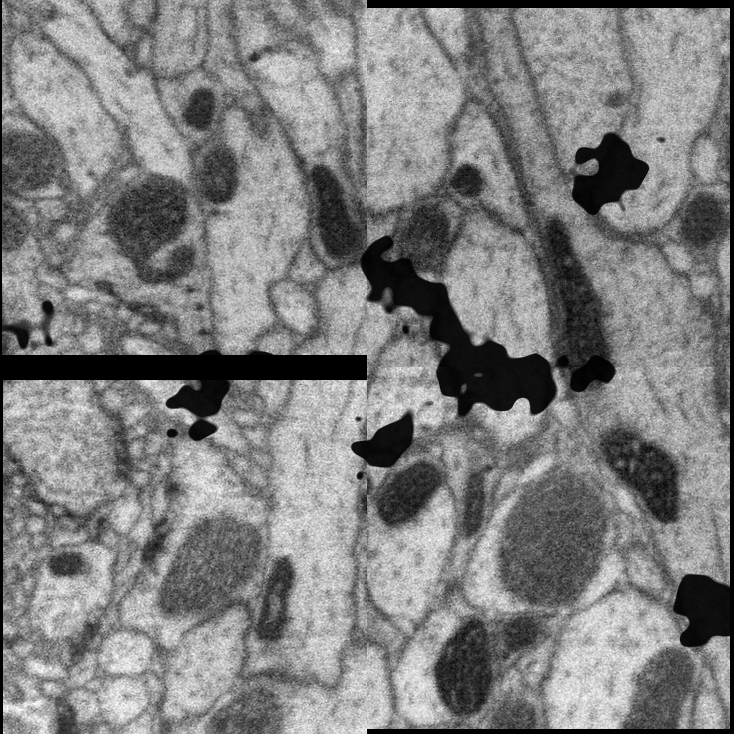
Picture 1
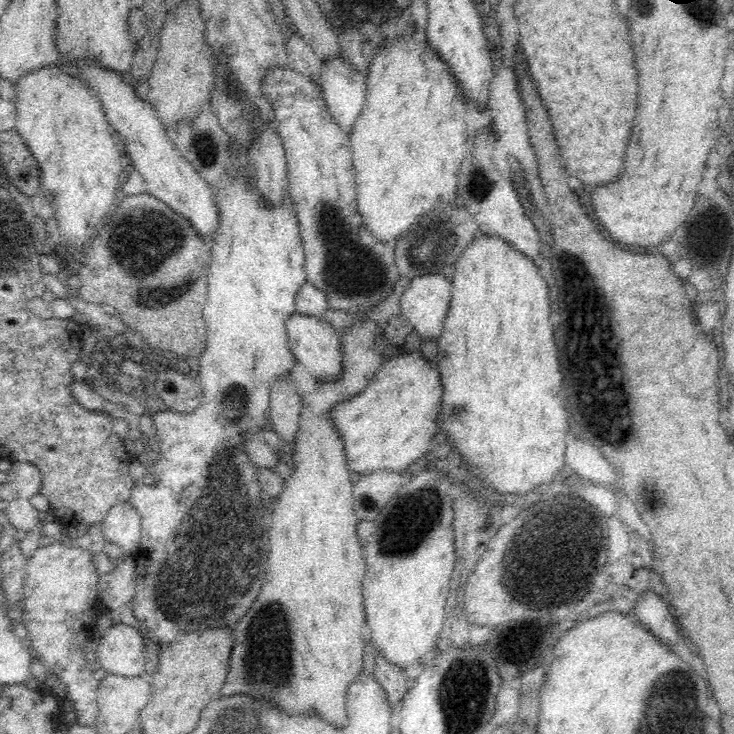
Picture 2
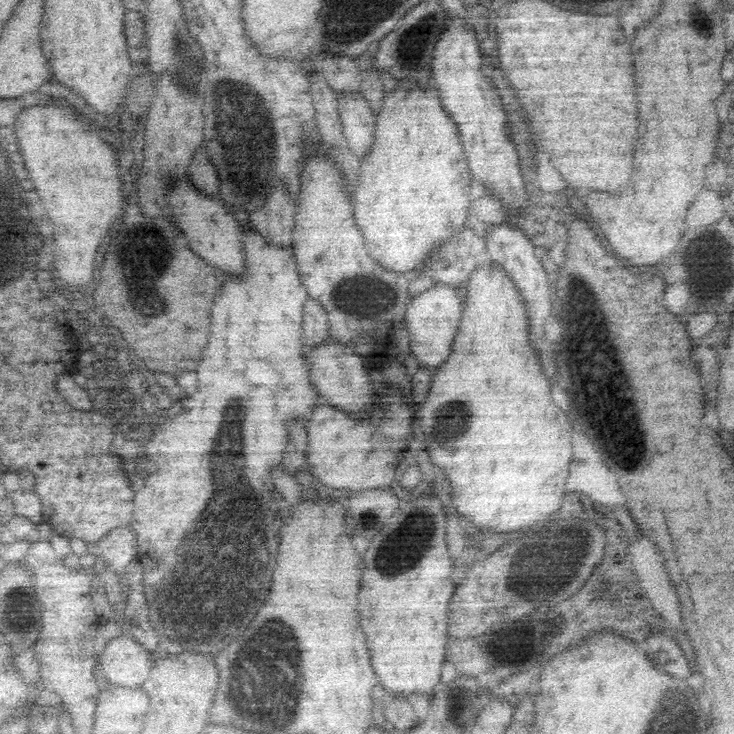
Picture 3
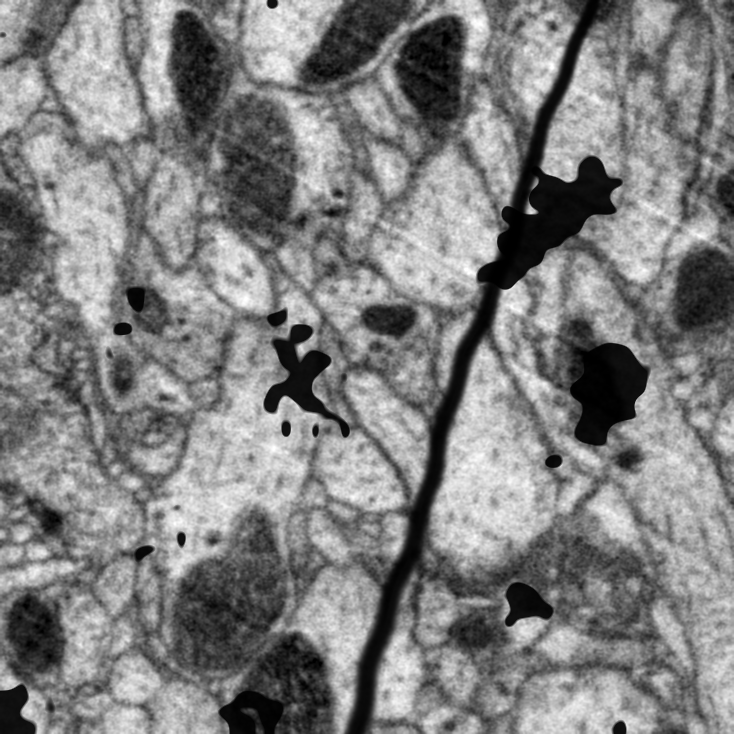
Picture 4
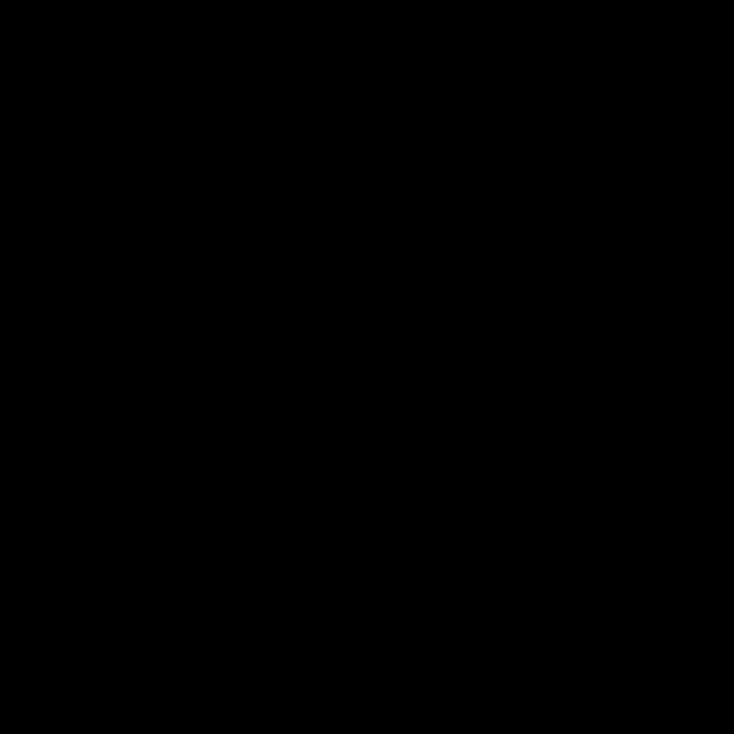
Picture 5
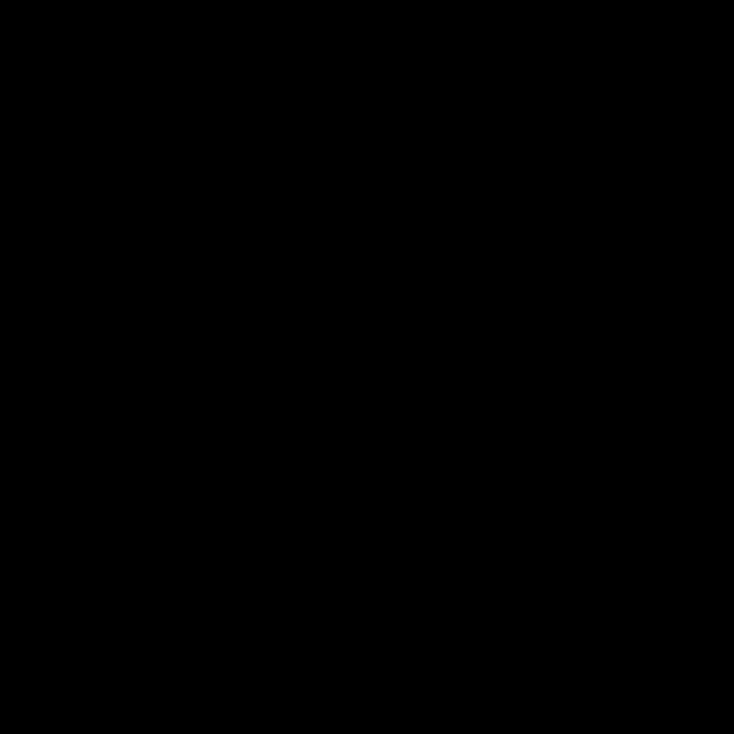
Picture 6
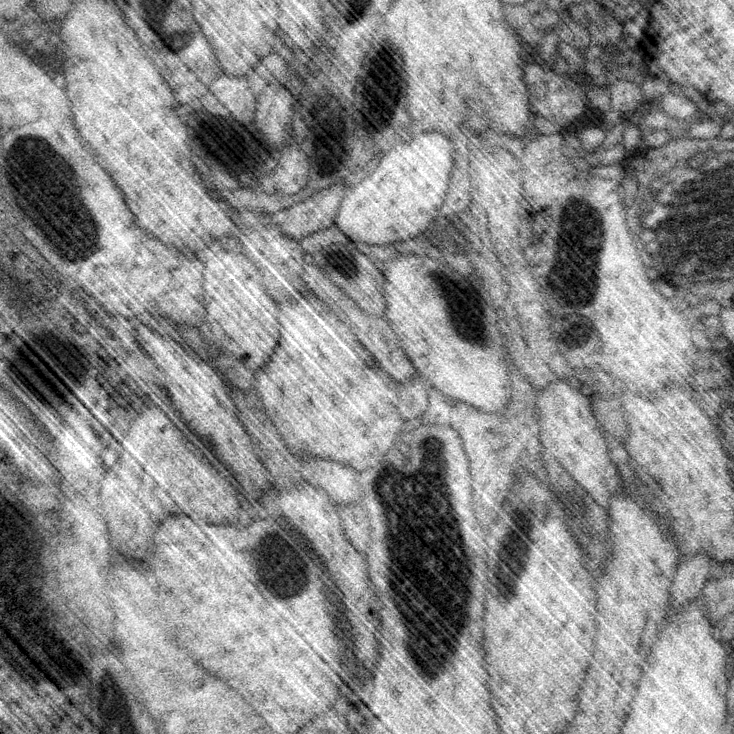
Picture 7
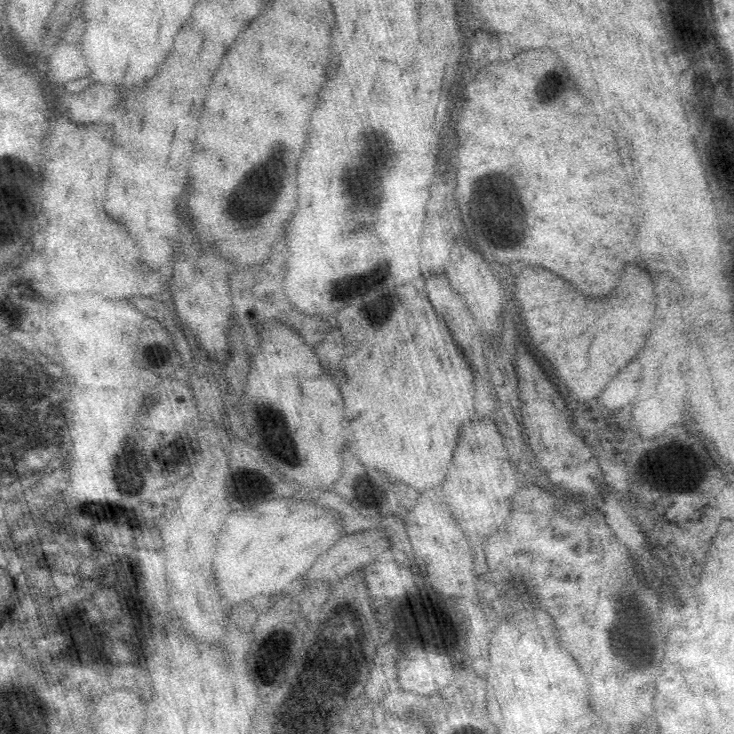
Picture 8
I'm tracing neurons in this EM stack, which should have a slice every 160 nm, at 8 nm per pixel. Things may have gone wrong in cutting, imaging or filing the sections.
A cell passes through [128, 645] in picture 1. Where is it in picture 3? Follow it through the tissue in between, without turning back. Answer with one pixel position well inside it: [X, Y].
[125, 663]

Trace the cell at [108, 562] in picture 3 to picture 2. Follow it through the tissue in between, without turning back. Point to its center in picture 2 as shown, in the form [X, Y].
[123, 526]

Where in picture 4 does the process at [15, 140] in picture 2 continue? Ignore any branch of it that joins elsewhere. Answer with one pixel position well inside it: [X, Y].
[8, 148]

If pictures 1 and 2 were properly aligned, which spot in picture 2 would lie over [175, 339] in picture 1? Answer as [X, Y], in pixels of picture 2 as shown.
[174, 351]

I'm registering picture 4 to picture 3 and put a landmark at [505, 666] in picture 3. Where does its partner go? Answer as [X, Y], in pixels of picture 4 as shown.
[485, 660]

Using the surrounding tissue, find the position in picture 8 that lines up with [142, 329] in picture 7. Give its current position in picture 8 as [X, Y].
[574, 463]

